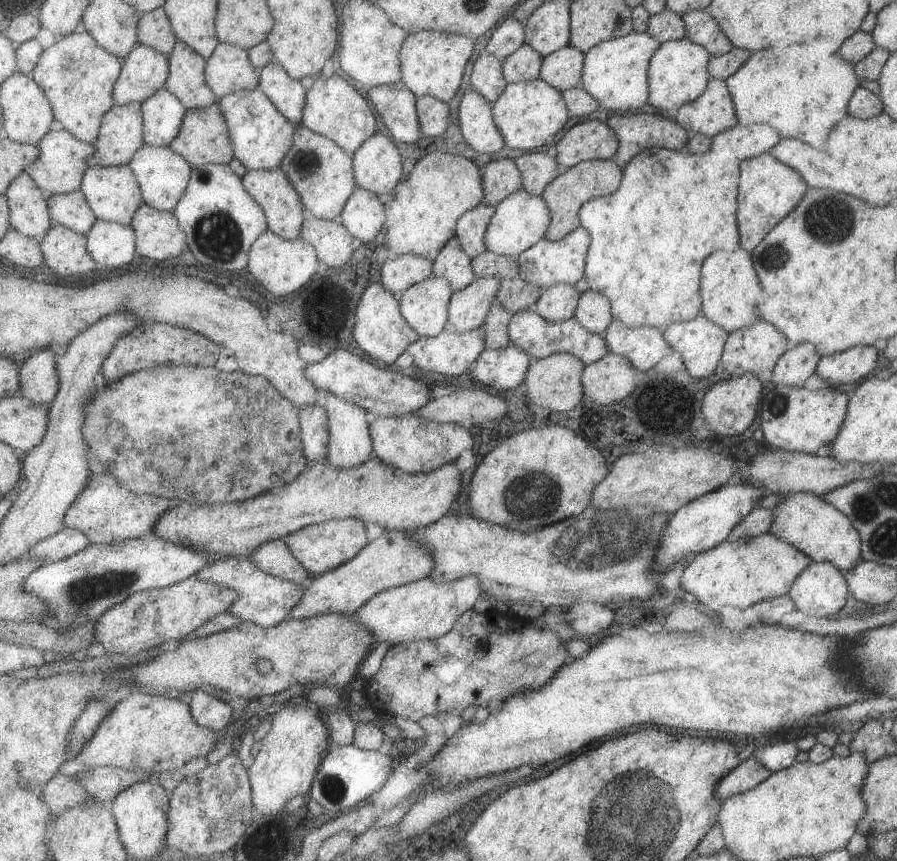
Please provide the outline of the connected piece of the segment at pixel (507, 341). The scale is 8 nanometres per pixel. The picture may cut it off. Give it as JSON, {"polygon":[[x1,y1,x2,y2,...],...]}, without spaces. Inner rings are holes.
{"polygon":[[495,302,485,322,487,331,487,349,507,348,512,344,510,337,510,324,512,313,500,302]]}

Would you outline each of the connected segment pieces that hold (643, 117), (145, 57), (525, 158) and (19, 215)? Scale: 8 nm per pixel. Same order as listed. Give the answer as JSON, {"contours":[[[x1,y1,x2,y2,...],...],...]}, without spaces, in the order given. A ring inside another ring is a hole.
{"contours":[[[660,112,647,113,609,113,606,121,607,126,614,130,615,138,618,138,618,150,615,152,613,159,619,162,619,166,624,165,633,156,639,154,647,148,664,148,669,150,684,150,688,133,681,128,671,117,666,117]],[[138,44,123,61,123,70,115,85,115,104,145,102,166,88,171,76,168,55,153,46]],[[530,151,515,159,523,174,523,189,533,196,542,196,547,186,563,172,557,157,549,156,545,151]],[[26,170,11,183,6,195,10,202,12,227,27,236,37,238,39,242,43,242,51,227,55,225,48,205,49,195]]]}

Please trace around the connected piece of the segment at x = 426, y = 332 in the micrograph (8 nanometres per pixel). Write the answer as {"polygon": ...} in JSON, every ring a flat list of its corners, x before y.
{"polygon":[[428,278,400,296,403,316,420,337,435,338,450,327,449,306,455,293,447,278]]}

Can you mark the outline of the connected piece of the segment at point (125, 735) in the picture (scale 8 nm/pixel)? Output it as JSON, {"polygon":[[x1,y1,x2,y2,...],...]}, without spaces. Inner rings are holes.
{"polygon":[[131,692,126,699,112,706,113,712,108,715,111,718,99,724,99,734,87,742,86,748,74,758,75,762,63,764,61,774,74,776,102,766,159,773,165,770,182,771,187,762,207,756,217,744,218,732,201,726,193,718,190,703,185,700]]}

